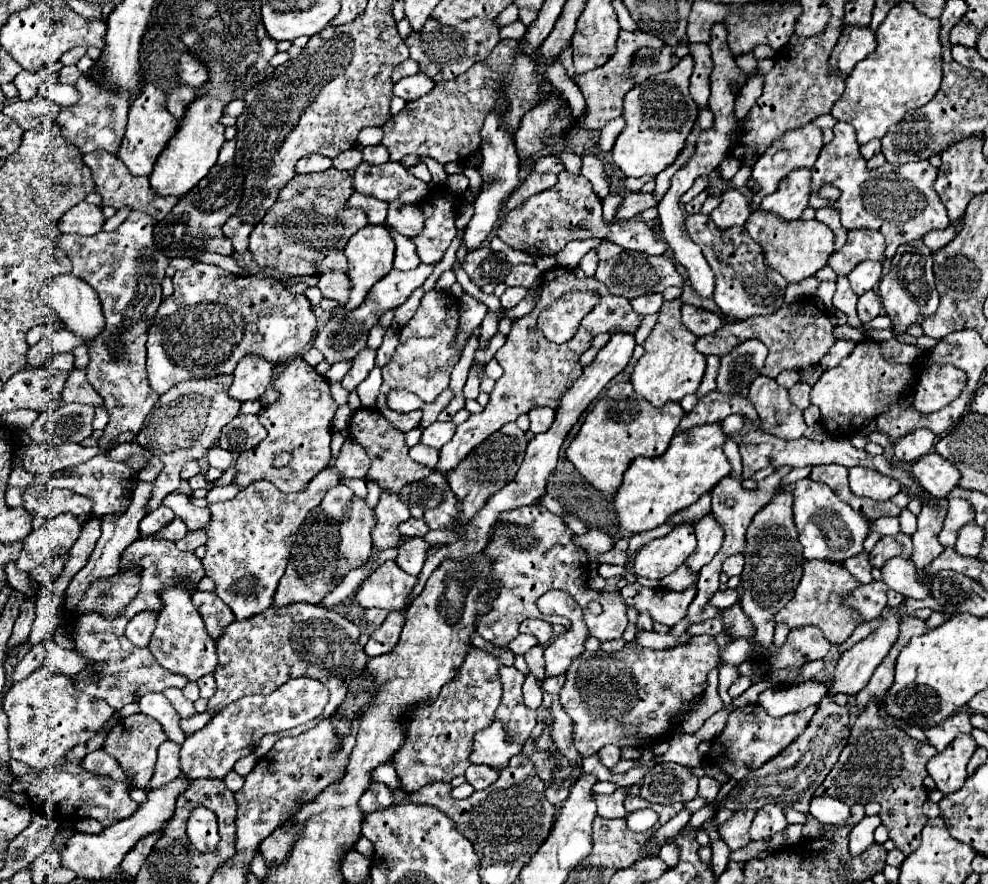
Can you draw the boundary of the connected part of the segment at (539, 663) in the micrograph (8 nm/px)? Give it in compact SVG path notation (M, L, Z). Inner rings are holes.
M534 646L534 648L530 648L530 650L524 654L524 658L526 658L526 662L528 662L528 668L530 668L530 672L534 672L534 676L536 676L536 680L539 684L546 679L543 653L543 646Z

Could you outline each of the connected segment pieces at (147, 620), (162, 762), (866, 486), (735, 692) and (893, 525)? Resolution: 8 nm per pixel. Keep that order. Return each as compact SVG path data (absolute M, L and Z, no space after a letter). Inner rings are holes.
M144 610L144 612L138 612L126 626L126 638L138 646L138 648L146 648L148 642L150 642L150 636L156 628L156 620L158 620L158 612L152 612L152 610Z
M164 740L164 744L158 748L158 762L156 762L156 772L150 780L150 788L162 788L180 776L178 752L180 744Z
M854 466L848 470L850 472L850 490L858 496L868 496L872 500L890 500L898 490L900 490L900 482L884 476L872 468L864 468L864 466Z
M740 676L732 686L730 686L730 698L738 698L746 688L750 688L752 680L748 676Z
M884 516L878 520L870 522L870 532L878 532L878 534L898 534L900 532L900 520L898 516Z

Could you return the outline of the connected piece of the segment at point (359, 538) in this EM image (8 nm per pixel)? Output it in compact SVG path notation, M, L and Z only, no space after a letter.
M354 496L346 508L346 520L340 524L340 560L338 560L338 578L344 578L346 572L358 568L366 562L372 538L370 530L374 526L374 510L366 504L364 498Z

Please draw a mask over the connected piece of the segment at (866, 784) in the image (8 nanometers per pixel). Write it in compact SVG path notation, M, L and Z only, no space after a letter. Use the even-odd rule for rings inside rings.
M870 704L870 708L854 720L846 748L814 796L832 796L848 806L878 802L880 818L888 828L890 840L908 856L918 848L922 828L928 820L922 814L922 804L928 800L928 790L922 780L928 774L926 764L936 754L936 748L910 738L904 730L888 722L890 720L880 718L878 708Z

